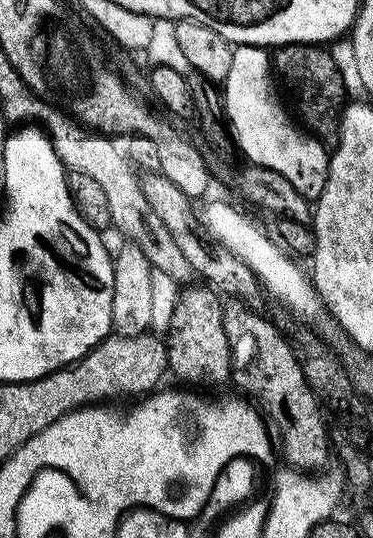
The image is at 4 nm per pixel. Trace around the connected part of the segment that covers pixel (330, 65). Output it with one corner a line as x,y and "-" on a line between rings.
308,42
277,47
272,54
272,74
297,121
323,146
337,147
342,111
347,105
348,95
333,53
325,45

